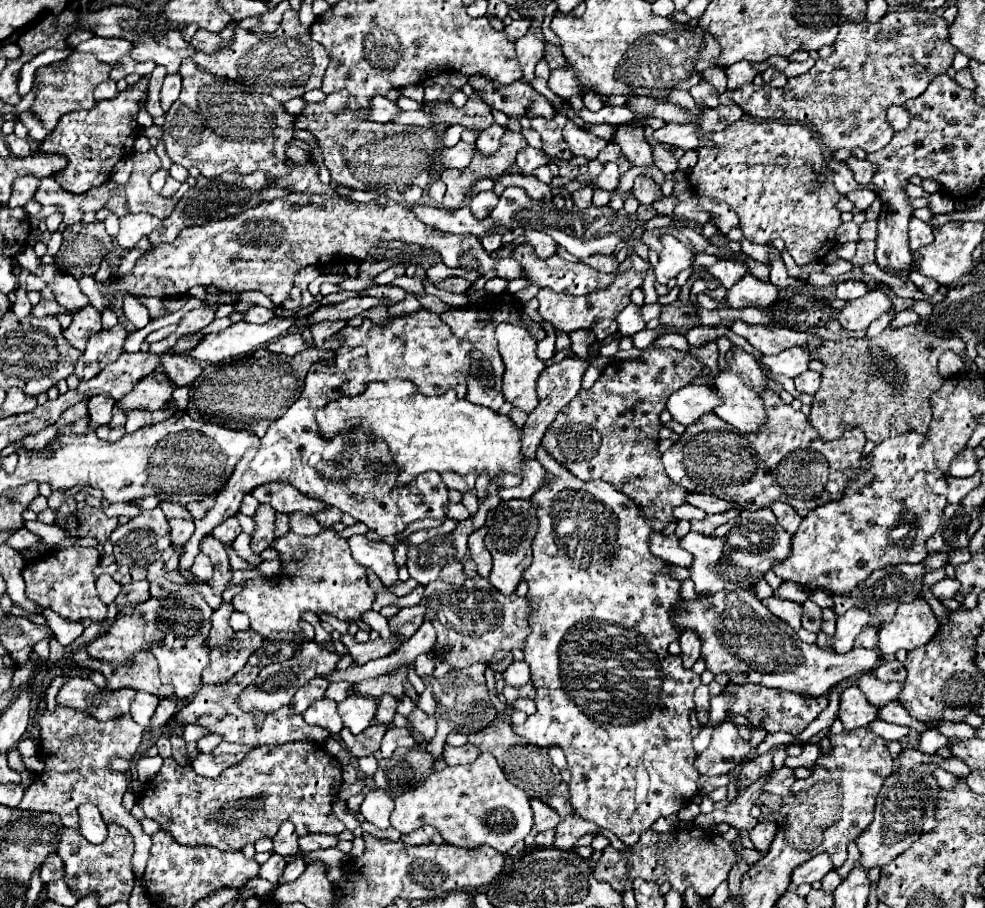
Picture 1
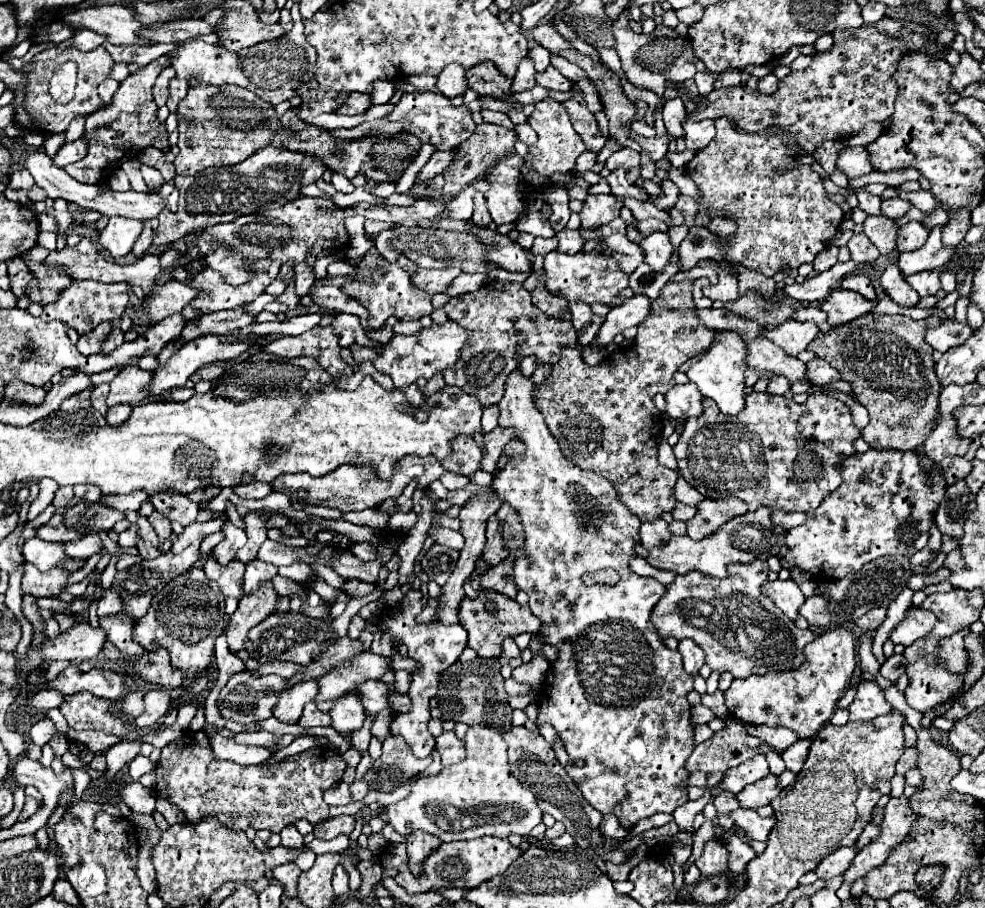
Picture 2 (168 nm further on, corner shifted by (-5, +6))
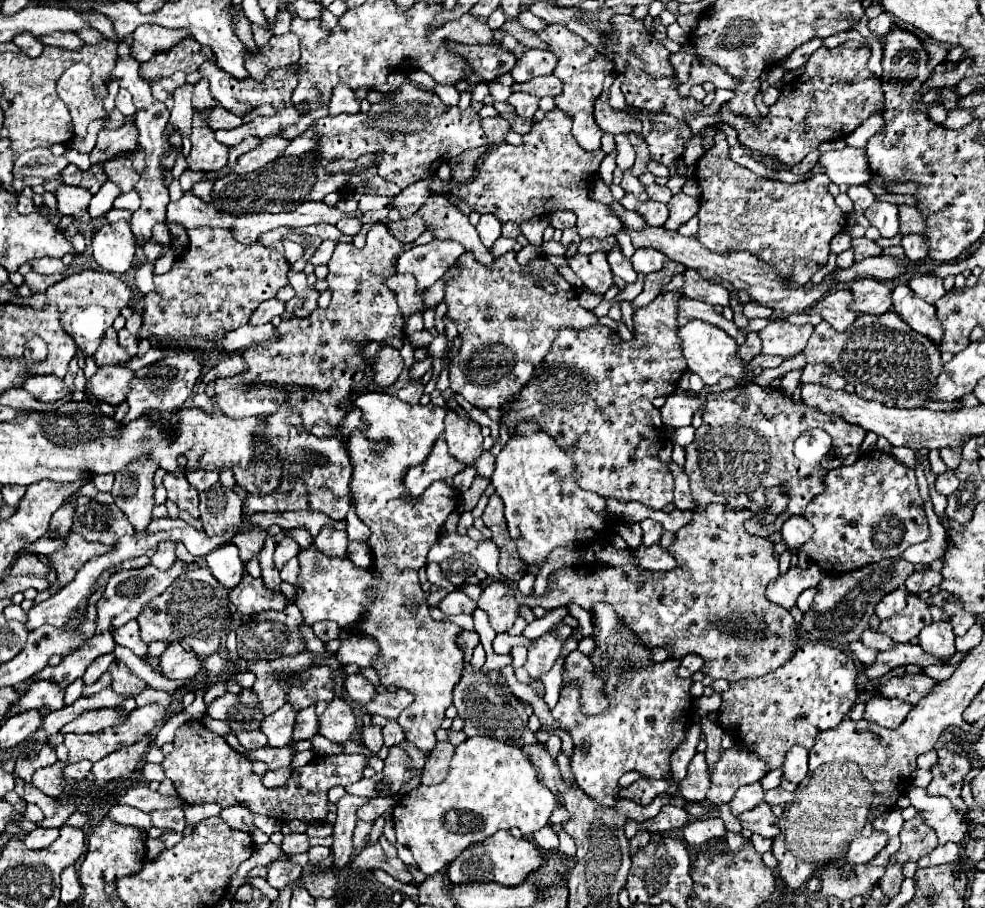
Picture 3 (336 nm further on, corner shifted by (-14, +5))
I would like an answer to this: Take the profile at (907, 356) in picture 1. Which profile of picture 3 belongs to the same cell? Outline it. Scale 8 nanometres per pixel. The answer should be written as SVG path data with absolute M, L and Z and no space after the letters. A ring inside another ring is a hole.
M886 311L882 315L860 315L846 331L836 331L826 321L816 325L814 335L810 337L810 343L802 351L806 355L808 363L828 363L832 365L848 383L856 387L856 393L864 399L876 399L888 407L902 407L902 409L914 409L924 407L924 403L932 401L930 393L936 385L936 379L942 371L940 361L940 349L934 341L930 341L926 335L918 335L918 331L912 331L894 311Z

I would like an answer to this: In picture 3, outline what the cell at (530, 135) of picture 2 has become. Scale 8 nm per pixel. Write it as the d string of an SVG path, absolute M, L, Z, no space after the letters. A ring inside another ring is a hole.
M514 91L508 99L510 105L516 107L516 115L524 121L532 121L534 119L534 111L538 109L538 97L526 93L526 91Z

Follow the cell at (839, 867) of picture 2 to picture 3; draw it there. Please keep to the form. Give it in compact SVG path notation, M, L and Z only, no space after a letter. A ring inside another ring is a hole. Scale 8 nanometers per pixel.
M874 831L872 837L854 839L854 843L850 843L850 849L846 853L846 863L850 865L870 863L886 843L888 843L888 837L880 831Z

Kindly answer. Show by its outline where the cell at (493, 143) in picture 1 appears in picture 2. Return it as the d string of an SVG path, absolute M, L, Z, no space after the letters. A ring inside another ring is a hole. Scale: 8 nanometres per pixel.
M483 110L483 120L489 122L489 124L499 124L499 126L505 126L505 128L513 128L515 124L509 120L507 114L503 112L489 112L489 110Z

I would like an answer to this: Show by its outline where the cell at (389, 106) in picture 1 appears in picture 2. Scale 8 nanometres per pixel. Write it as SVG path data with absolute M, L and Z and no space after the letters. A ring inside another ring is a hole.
M351 94L351 98L347 98L345 104L337 108L337 114L353 116L353 114L361 114L361 112L365 112L369 106L371 106L369 94Z

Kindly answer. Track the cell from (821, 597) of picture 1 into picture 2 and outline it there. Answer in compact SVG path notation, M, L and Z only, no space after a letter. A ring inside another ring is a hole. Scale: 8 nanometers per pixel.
M873 608L873 610L869 610L863 618L859 618L855 624L857 624L861 630L877 630L877 628L883 624L885 614L887 614L885 608Z

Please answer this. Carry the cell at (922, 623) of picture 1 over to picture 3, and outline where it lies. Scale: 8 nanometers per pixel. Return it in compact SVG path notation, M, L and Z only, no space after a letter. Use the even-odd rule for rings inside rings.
M938 621L938 623L926 625L924 631L918 635L918 639L920 639L920 647L926 653L932 653L940 659L950 659L950 655L954 655L954 651L956 651L952 625L948 621Z

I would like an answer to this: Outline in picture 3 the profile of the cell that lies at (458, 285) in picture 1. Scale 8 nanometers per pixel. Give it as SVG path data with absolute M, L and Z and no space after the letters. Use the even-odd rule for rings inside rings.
M396 273L390 279L390 289L398 295L398 305L406 317L424 309L424 291L418 291L418 281L412 273Z

